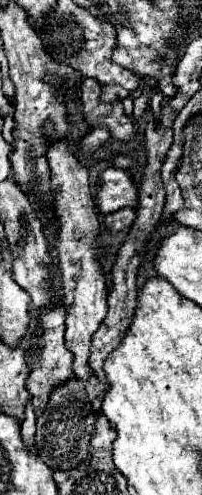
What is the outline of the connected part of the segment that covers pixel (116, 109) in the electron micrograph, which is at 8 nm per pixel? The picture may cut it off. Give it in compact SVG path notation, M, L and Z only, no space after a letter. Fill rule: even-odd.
M84 79L80 91L82 91L84 121L90 127L104 125L104 127L108 127L110 135L118 141L130 141L136 137L134 125L132 125L130 117L124 115L120 101L98 103L98 81L96 79Z

